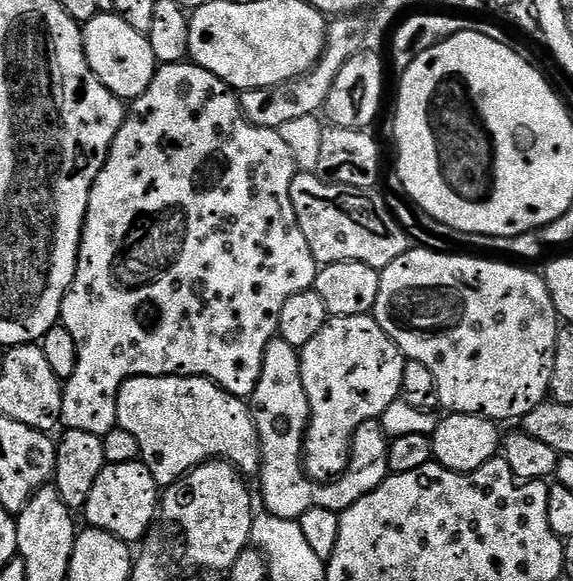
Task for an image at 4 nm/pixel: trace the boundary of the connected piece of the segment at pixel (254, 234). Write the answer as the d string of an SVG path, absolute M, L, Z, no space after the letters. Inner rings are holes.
M190 60L171 66L159 65L155 69L152 84L148 84L143 94L129 103L120 132L116 132L112 140L106 167L92 184L82 229L82 243L78 249L76 276L62 301L60 325L72 332L72 340L76 340L78 349L76 372L65 379L62 387L61 425L65 429L100 435L115 430L118 424L118 393L129 378L211 378L232 396L249 399L262 375L264 352L272 339L278 337L284 300L296 296L296 292L311 289L320 269L320 263L312 256L312 248L308 248L308 240L304 240L304 232L300 232L296 208L292 208L292 180L295 173L292 148L284 144L284 136L280 136L277 130L254 126L246 119L239 95L230 89L227 82L220 80L220 76L195 66Z

